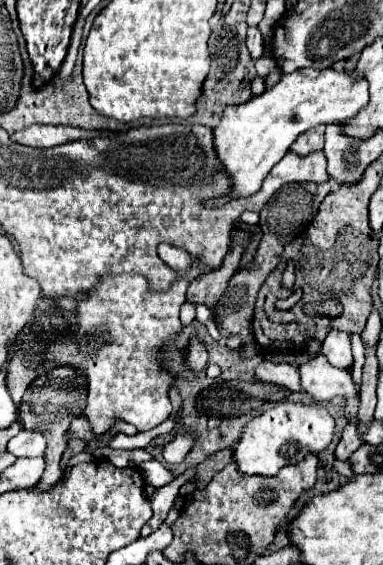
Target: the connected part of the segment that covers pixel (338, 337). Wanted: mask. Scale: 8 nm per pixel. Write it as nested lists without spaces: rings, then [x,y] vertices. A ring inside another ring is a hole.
[[[329,331],[327,337],[323,339],[321,353],[329,359],[331,365],[347,369],[353,363],[349,333],[345,333],[345,331]]]

